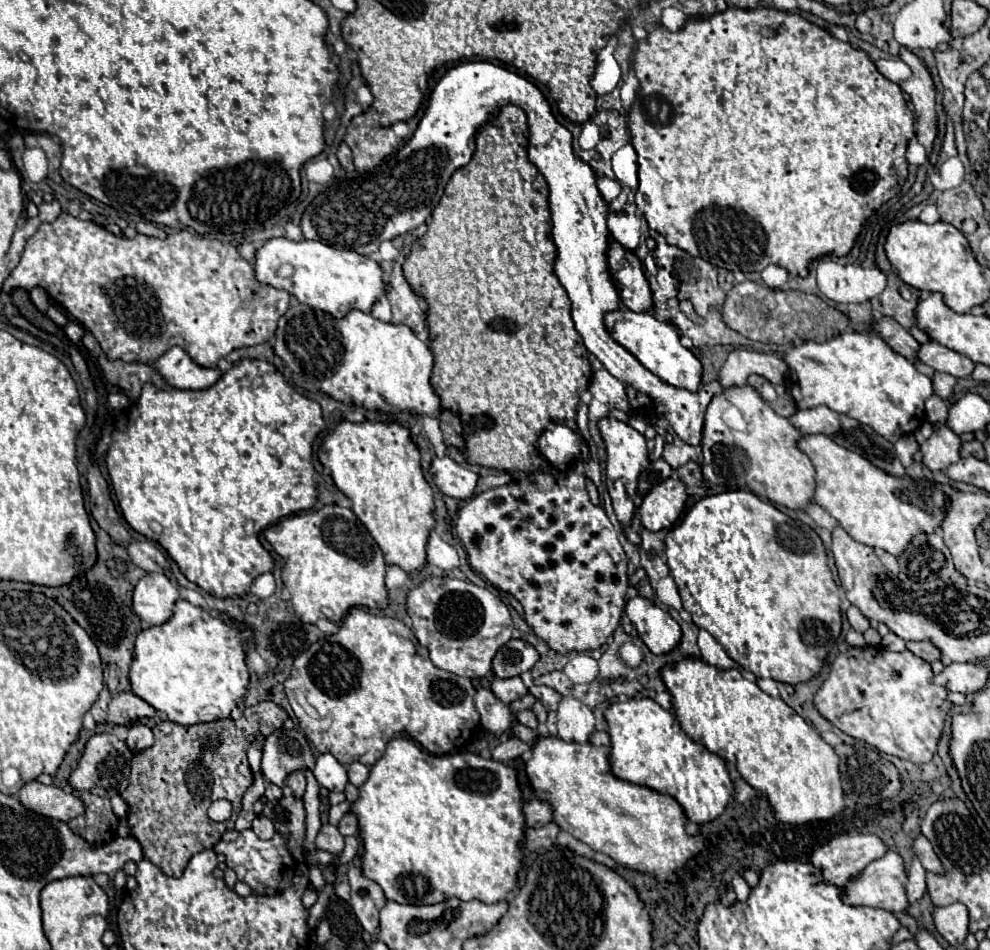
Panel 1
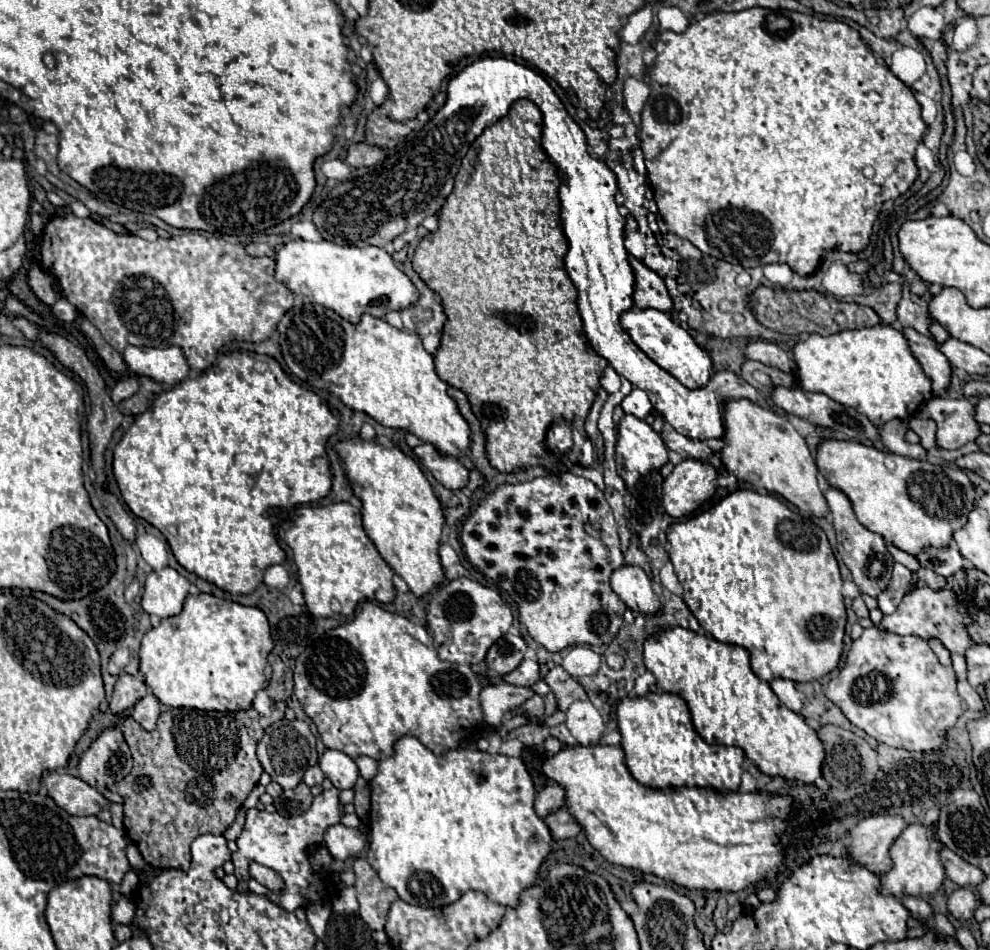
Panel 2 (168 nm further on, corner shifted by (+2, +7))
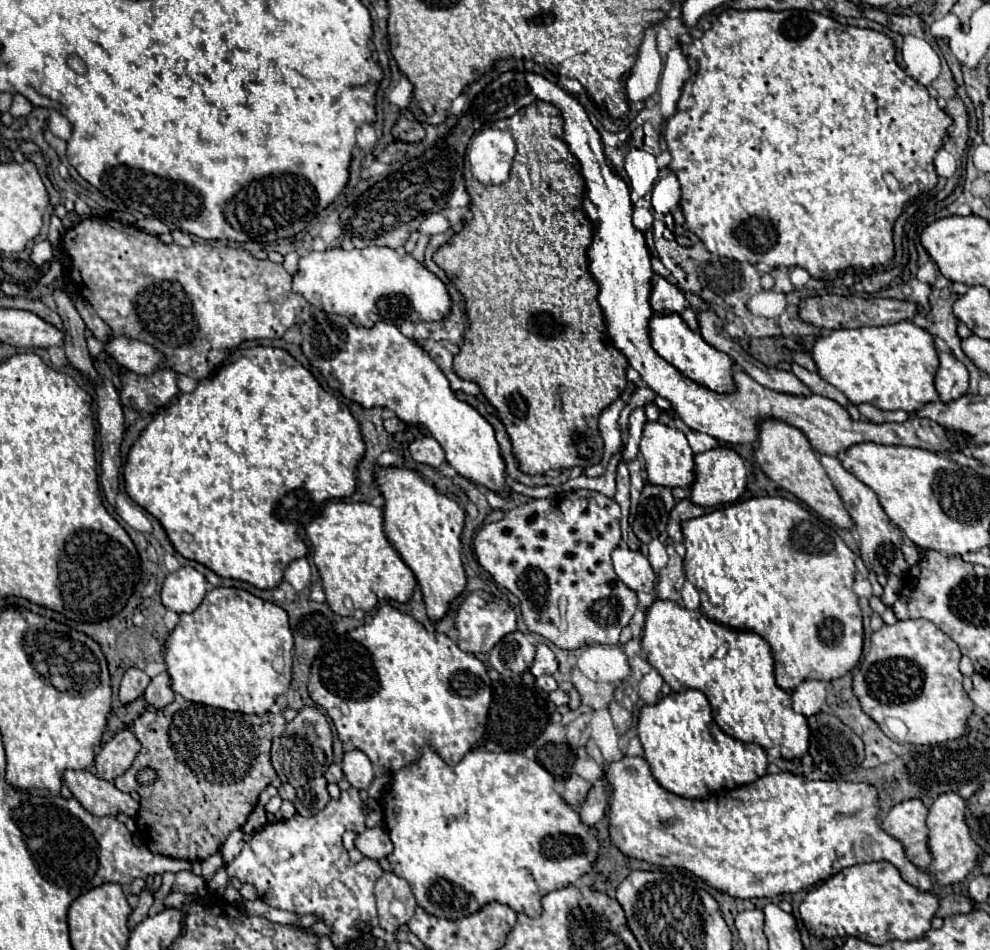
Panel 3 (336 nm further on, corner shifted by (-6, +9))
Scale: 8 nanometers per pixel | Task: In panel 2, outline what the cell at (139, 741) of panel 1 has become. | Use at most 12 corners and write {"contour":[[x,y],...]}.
{"contour":[[148,692],[132,708],[132,718],[142,728],[154,730],[160,702]]}

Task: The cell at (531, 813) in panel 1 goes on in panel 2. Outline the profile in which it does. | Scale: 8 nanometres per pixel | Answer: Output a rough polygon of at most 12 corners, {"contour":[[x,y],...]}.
{"contour":[[548,784],[536,796],[536,812],[546,818],[564,806],[564,788]]}

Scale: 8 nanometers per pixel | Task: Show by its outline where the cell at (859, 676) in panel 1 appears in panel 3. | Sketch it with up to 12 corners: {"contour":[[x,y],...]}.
{"contour":[[884,624],[854,696],[888,738],[944,744],[974,708],[956,642]]}

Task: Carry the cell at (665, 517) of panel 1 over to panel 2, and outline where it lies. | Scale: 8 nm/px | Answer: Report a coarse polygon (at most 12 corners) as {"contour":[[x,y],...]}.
{"contour":[[686,458],[664,480],[662,506],[682,518],[710,500],[716,468]]}

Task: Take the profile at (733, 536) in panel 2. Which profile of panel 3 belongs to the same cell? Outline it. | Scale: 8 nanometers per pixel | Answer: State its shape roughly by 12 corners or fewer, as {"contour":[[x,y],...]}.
{"contour":[[780,496],[682,522],[700,612],[776,684],[862,656],[854,554]]}

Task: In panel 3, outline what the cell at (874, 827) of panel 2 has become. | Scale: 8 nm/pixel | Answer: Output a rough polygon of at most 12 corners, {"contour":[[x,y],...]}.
{"contour":[[920,800],[896,804],[880,822],[918,868],[930,864]]}

